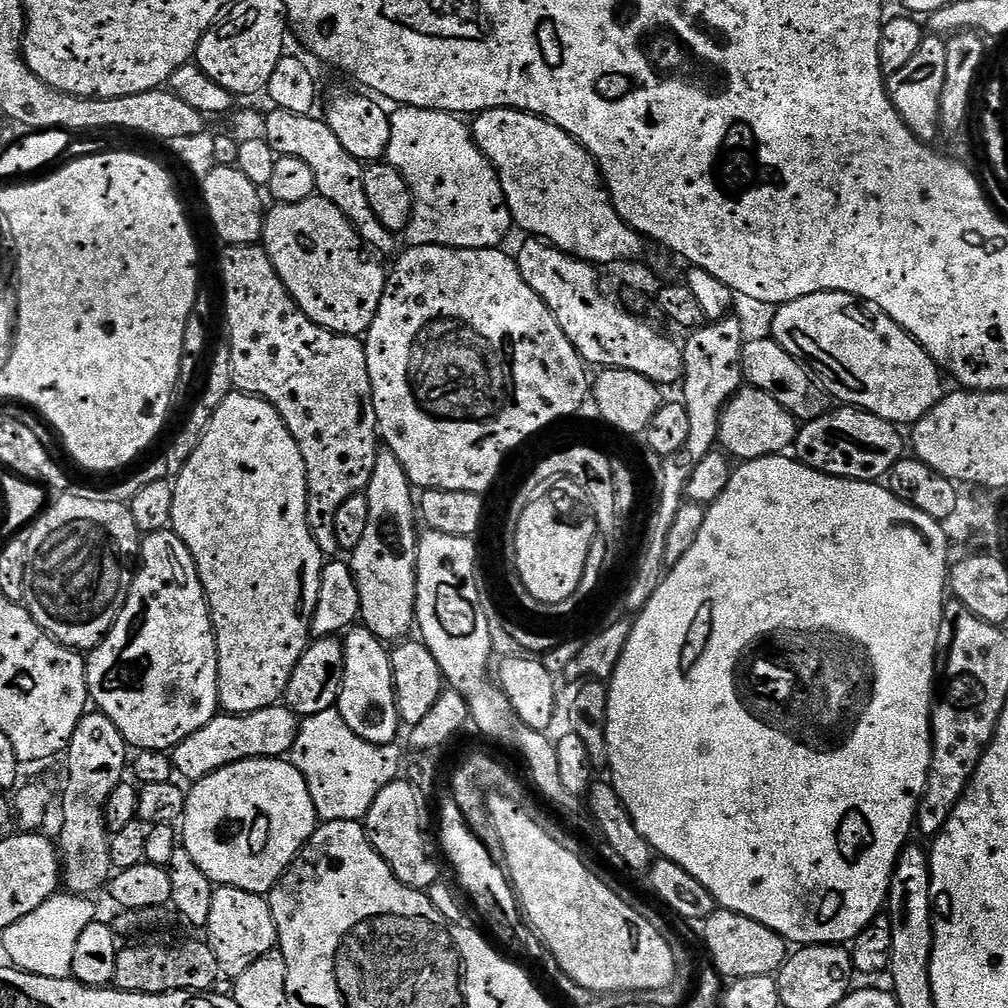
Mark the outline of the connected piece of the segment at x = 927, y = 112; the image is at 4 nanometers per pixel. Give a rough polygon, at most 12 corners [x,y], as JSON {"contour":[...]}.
{"contour":[[925,35],[887,77],[888,97],[916,137],[941,135],[947,39]]}

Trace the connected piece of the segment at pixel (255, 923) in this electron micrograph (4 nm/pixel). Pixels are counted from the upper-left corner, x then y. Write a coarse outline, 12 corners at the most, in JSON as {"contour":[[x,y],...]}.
{"contour":[[216,888],[206,942],[235,978],[277,947],[263,895]]}

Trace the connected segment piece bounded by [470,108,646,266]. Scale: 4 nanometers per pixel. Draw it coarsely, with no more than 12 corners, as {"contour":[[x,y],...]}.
{"contour":[[479,113],[515,227],[597,266],[645,237],[566,130]]}

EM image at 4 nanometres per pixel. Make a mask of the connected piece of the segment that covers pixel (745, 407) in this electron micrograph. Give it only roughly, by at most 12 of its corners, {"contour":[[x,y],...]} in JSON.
{"contour":[[744,386],[720,416],[718,444],[737,461],[796,443],[796,417]]}

